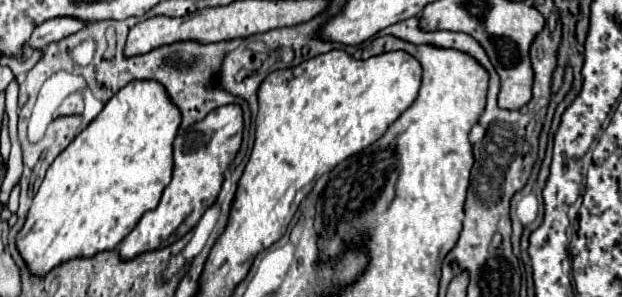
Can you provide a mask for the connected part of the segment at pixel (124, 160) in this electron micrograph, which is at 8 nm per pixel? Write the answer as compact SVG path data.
M136 80L124 86L104 106L98 118L80 132L74 142L54 160L32 200L26 222L16 236L16 248L30 274L46 276L56 266L74 258L92 258L98 252L114 250L138 224L144 212L154 210L172 176L172 142L180 126L178 108L164 96L154 80Z

